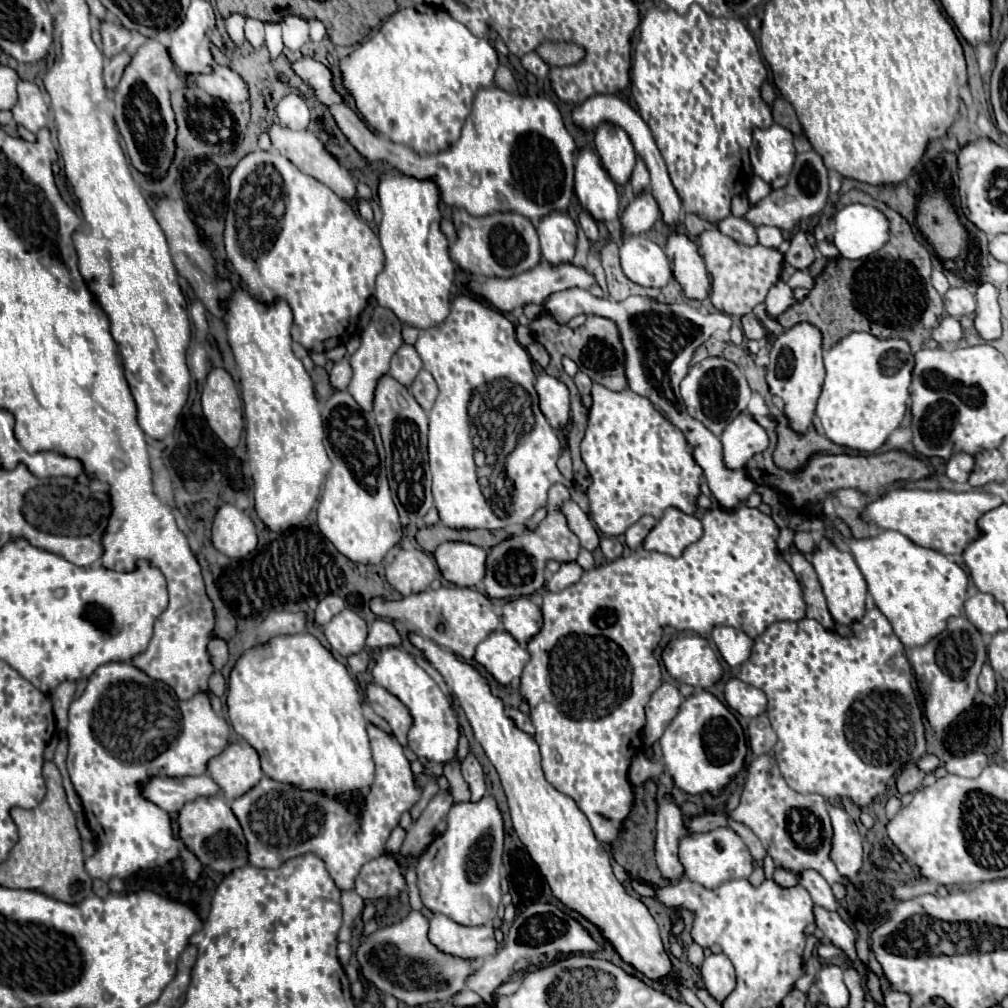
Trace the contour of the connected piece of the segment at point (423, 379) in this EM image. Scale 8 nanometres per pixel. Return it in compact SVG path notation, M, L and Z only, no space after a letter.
M420 370L418 376L416 376L416 380L414 380L412 386L410 386L410 392L412 392L412 396L416 398L416 402L418 402L426 412L430 412L430 408L434 406L436 396L438 396L438 388L436 388L436 382L434 382L432 374L426 372L426 370Z

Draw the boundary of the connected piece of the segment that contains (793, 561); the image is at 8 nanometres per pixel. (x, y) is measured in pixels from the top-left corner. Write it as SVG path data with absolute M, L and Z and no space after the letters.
M800 552L790 556L790 566L792 566L794 574L798 576L798 580L802 584L802 590L804 590L804 600L806 600L806 606L808 606L806 618L814 618L824 628L834 630L834 620L832 620L832 616L826 608L826 600L824 600L822 586L820 586L820 580L816 576L814 566Z

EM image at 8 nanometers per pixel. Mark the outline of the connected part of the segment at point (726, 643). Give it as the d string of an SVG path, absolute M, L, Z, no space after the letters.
M716 626L712 630L712 640L730 668L742 666L750 658L754 646L754 640L750 636L730 626Z

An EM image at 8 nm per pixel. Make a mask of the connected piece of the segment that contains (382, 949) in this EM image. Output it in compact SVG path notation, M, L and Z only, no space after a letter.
M414 910L400 922L378 928L372 934L360 934L354 954L360 964L360 974L368 982L408 1006L452 1000L466 988L466 974L474 970L474 960L442 954L442 950L428 940L428 918Z

